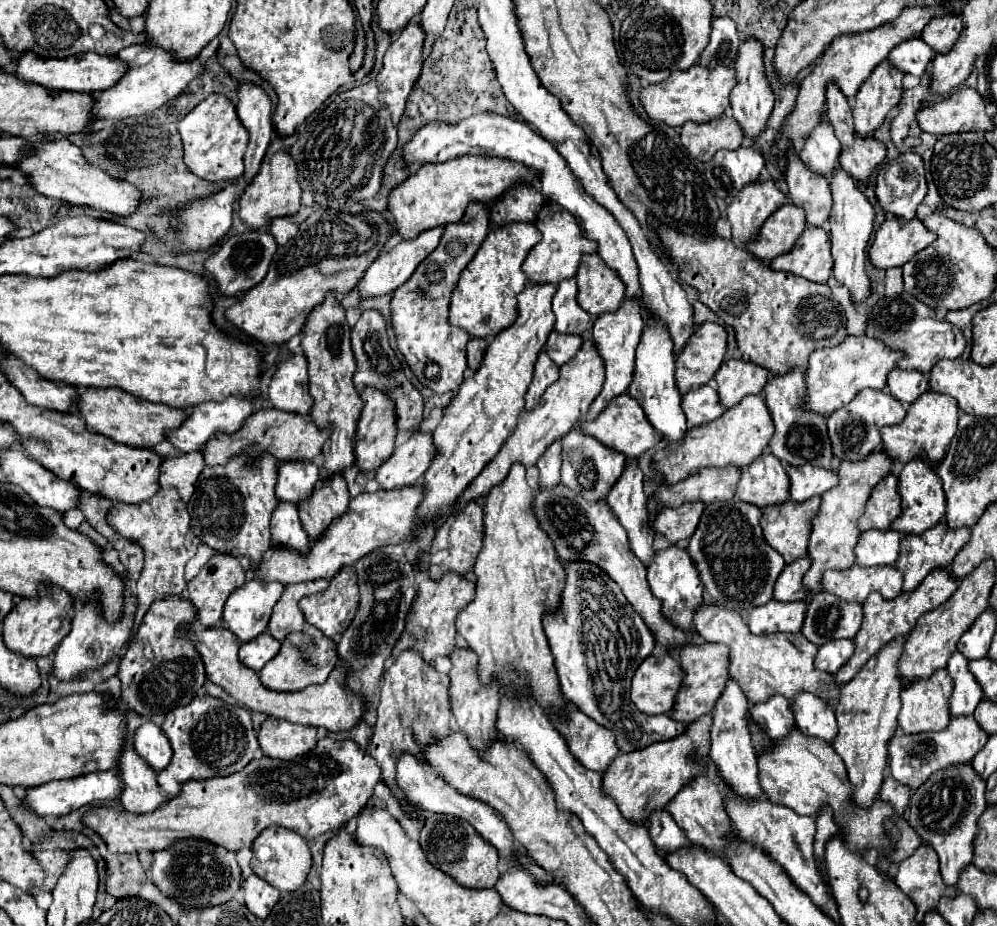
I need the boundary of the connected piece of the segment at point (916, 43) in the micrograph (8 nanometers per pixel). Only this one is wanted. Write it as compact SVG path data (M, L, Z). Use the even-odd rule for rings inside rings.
M922 39L902 41L888 55L892 67L900 69L902 73L912 73L918 77L926 71L930 59L932 59L932 49Z

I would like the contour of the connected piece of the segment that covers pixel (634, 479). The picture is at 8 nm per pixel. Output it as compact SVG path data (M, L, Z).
M636 461L628 463L624 473L622 473L622 479L618 479L618 483L614 485L614 489L608 493L606 497L606 503L608 507L612 509L614 517L622 523L622 527L628 531L628 541L630 541L630 549L632 553L644 563L644 565L650 565L650 561L654 559L654 549L652 549L652 541L656 537L650 521L648 521L648 497L644 493L644 487L642 487L642 471L638 467Z

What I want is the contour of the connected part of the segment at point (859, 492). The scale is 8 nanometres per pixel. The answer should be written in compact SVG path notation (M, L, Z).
M874 451L874 455L868 455L866 459L862 459L862 463L846 463L846 461L840 463L838 485L832 487L830 491L826 491L826 495L822 495L820 513L818 513L818 517L814 517L814 523L812 523L814 529L812 529L810 545L808 545L808 551L812 557L812 567L804 575L804 585L812 593L816 593L820 589L820 579L826 569L848 569L856 563L854 547L856 547L856 541L860 535L858 519L866 511L866 503L870 499L872 489L880 483L880 479L890 475L892 467L894 467L892 459L884 451Z

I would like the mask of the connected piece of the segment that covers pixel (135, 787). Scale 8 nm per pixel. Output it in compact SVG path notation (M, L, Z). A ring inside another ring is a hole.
M126 741L126 749L118 761L118 771L124 781L124 789L120 795L124 811L146 813L158 809L168 801L168 797L156 783L154 769L150 769L148 763L136 755L130 741Z

